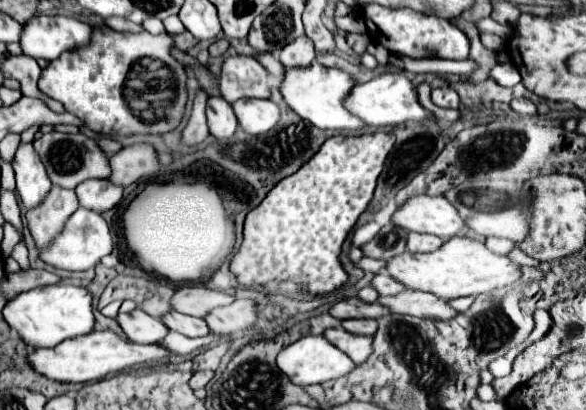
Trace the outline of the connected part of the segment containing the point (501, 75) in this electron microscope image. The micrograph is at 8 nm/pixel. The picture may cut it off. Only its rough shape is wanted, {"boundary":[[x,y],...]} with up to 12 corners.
{"boundary":[[511,63],[491,67],[489,77],[503,87],[521,81]]}

